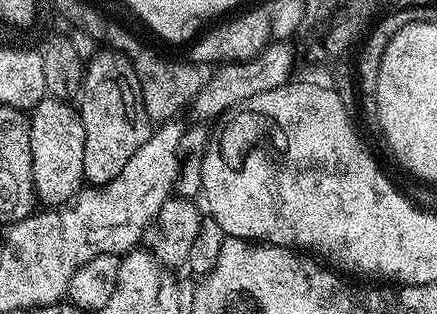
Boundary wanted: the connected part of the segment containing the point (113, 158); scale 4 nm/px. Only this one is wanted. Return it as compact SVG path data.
M107 49L92 61L90 58L83 75L82 97L83 105L78 106L78 111L85 123L83 176L88 186L107 185L121 175L125 163L133 159L133 151L137 151L153 132L153 123L145 111L137 71L130 56L126 52L114 53Z

